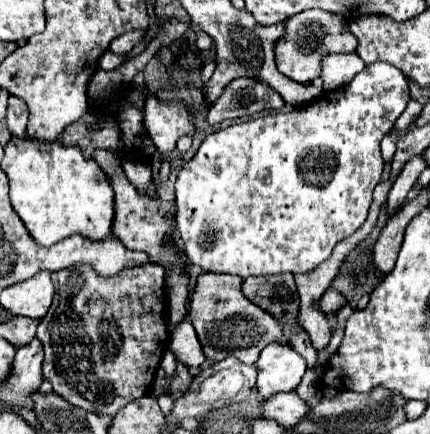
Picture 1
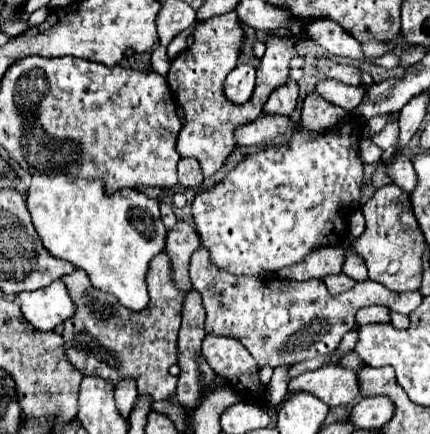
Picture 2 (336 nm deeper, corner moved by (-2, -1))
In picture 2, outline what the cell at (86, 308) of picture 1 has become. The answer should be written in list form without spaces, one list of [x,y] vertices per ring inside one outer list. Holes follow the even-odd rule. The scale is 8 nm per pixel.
[[[167,253],[157,255],[151,261],[147,273],[147,287],[151,303],[141,313],[127,311],[115,303],[111,295],[91,287],[83,271],[75,271],[63,277],[71,297],[79,297],[77,313],[63,325],[63,337],[71,363],[85,375],[99,375],[117,383],[125,377],[135,377],[139,395],[151,395],[153,399],[169,399],[177,389],[177,377],[169,373],[169,367],[177,363],[177,333],[181,327],[183,291],[175,287],[173,267]],[[141,325],[141,331],[135,329]]]

